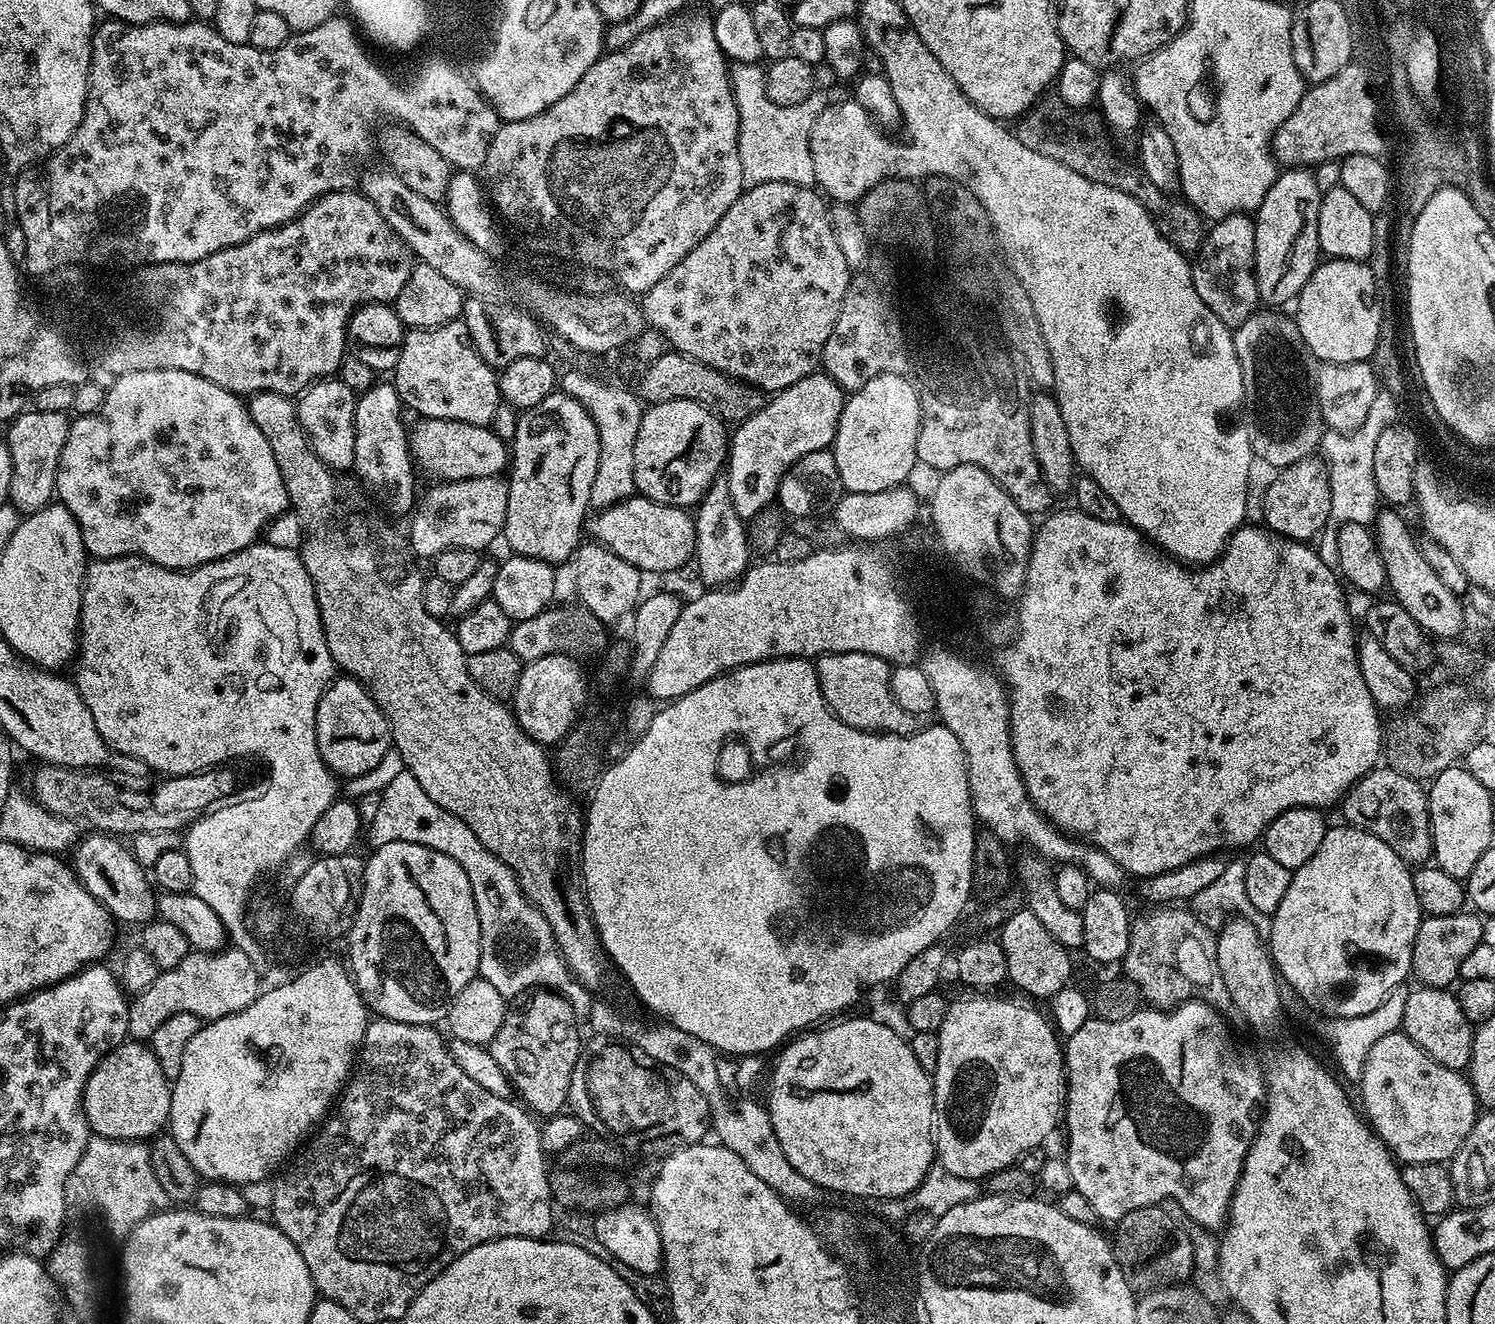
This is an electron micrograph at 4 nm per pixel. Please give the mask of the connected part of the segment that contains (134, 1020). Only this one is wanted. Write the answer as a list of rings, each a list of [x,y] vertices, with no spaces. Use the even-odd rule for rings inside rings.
[[[231,946],[225,947],[219,952],[189,951],[188,956],[182,958],[182,962],[178,962],[178,966],[163,969],[160,976],[154,978],[150,990],[139,993],[129,1003],[128,1035],[136,1042],[151,1041],[154,1030],[158,1030],[158,1026],[162,1026],[162,1022],[166,1022],[166,1018],[174,1018],[174,1014],[194,1014],[202,1022],[238,1014],[260,997],[262,991],[260,972],[261,969],[258,965],[250,962],[250,958],[246,958],[246,954],[242,954],[242,950]]]

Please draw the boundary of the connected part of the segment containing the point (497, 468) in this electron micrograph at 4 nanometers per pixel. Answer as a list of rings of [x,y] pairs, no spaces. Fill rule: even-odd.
[[[419,419],[411,429],[409,447],[415,463],[436,476],[435,479],[469,480],[471,477],[501,475],[510,464],[510,448],[507,441],[497,436],[487,425],[454,422],[453,419]]]

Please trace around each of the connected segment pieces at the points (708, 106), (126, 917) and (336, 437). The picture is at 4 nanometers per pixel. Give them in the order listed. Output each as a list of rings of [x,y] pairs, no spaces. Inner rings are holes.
[[[692,11],[678,12],[663,24],[656,24],[645,32],[640,32],[634,42],[630,42],[622,50],[605,51],[594,62],[594,66],[590,66],[590,70],[582,74],[574,90],[570,90],[566,98],[558,98],[558,102],[542,110],[542,114],[525,120],[501,123],[484,159],[482,180],[495,211],[505,225],[512,224],[513,230],[534,251],[541,252],[544,258],[559,258],[564,262],[573,260],[596,272],[605,272],[606,275],[613,276],[621,284],[617,285],[628,294],[649,292],[658,282],[662,282],[662,278],[666,278],[666,274],[670,274],[670,270],[674,270],[674,266],[678,266],[678,262],[682,262],[682,258],[686,258],[686,254],[690,254],[690,250],[694,250],[694,246],[698,246],[698,242],[702,242],[702,238],[706,238],[706,234],[710,234],[714,226],[718,226],[722,214],[726,214],[726,210],[734,206],[745,189],[738,152],[738,106],[732,93],[730,61],[716,37],[713,17],[709,13],[707,16],[704,12]]]
[[[107,834],[88,835],[92,836],[84,836],[70,856],[72,871],[82,886],[121,925],[143,926],[152,923],[158,916],[158,892],[145,866],[136,860],[135,851],[129,845],[127,848],[123,839]]]
[[[339,378],[318,380],[295,401],[296,413],[318,458],[333,472],[347,473],[354,465],[354,418],[358,393]]]

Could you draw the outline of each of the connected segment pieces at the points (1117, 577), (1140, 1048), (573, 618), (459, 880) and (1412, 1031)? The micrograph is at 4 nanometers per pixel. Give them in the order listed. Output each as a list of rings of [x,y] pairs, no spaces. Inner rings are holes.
[[[1069,506],[1061,512],[1052,510],[1043,517],[1044,520],[1034,532],[1032,542],[1032,553],[1028,563],[1028,573],[1024,583],[1024,591],[1018,598],[1018,629],[1016,638],[999,653],[1000,672],[1003,683],[1008,693],[1008,709],[1010,710],[1010,726],[1012,727],[1012,749],[1016,758],[1024,785],[1028,790],[1028,797],[1034,802],[1034,806],[1040,811],[1041,816],[1049,824],[1056,825],[1063,832],[1069,832],[1074,837],[1086,840],[1088,843],[1106,850],[1118,866],[1124,868],[1129,877],[1143,878],[1145,876],[1157,876],[1163,872],[1174,870],[1178,866],[1186,866],[1203,856],[1210,856],[1221,851],[1223,844],[1233,844],[1236,848],[1244,848],[1263,837],[1264,832],[1282,814],[1291,808],[1318,808],[1327,809],[1327,804],[1339,805],[1344,795],[1357,784],[1367,772],[1377,767],[1382,760],[1382,749],[1384,747],[1385,725],[1380,724],[1381,713],[1376,707],[1370,689],[1366,687],[1366,678],[1362,678],[1362,670],[1358,662],[1356,646],[1358,643],[1358,632],[1352,629],[1352,616],[1348,613],[1348,604],[1344,601],[1344,588],[1341,577],[1334,571],[1333,565],[1322,562],[1319,551],[1311,543],[1303,540],[1287,540],[1285,536],[1269,530],[1267,527],[1248,528],[1241,526],[1237,532],[1233,532],[1231,540],[1225,546],[1219,560],[1200,567],[1192,567],[1181,564],[1173,556],[1165,554],[1157,548],[1148,537],[1144,536],[1127,522],[1115,520],[1114,522],[1102,522],[1098,518],[1090,518],[1090,514],[1081,512],[1075,507]]]
[[[1203,998],[1188,1000],[1177,1008],[1167,1010],[1148,1006],[1130,1014],[1130,1018],[1122,1018],[1122,1022],[1090,1018],[1079,1030],[1074,1030],[1072,1036],[1067,1037],[1062,1048],[1066,1069],[1066,1124],[1068,1120],[1066,1159],[1073,1189],[1082,1194],[1090,1206],[1094,1206],[1094,1212],[1101,1221],[1115,1222],[1130,1214],[1130,1210],[1160,1206],[1165,1200],[1174,1199],[1180,1204],[1183,1215],[1196,1223],[1197,1229],[1220,1230],[1225,1227],[1232,1196],[1236,1193],[1248,1151],[1256,1138],[1258,1117],[1266,1100],[1266,1085],[1261,1061],[1256,1061],[1248,1052],[1240,1056],[1240,1048],[1227,1022],[1216,1012],[1219,1011]]]
[[[549,606],[543,612],[534,614],[534,618],[515,621],[507,647],[511,648],[521,662],[546,658],[547,656],[599,657],[610,643],[609,629],[590,610],[583,606],[576,608],[556,608]]]
[[[386,842],[386,846],[375,849],[371,854],[373,856],[369,855],[364,865],[364,885],[352,918],[352,926],[346,933],[346,941],[348,940],[346,964],[350,969],[350,975],[356,981],[356,988],[365,1005],[377,1017],[407,1024],[439,1025],[447,1021],[448,1011],[454,1006],[454,998],[458,998],[458,994],[462,994],[462,990],[466,990],[466,986],[470,986],[470,982],[477,979],[480,970],[480,923],[470,878],[466,878],[466,870],[462,870],[462,866],[454,862],[454,858],[438,850],[418,846],[414,842]]]
[[[1416,986],[1411,989],[1403,1011],[1402,1030],[1423,1052],[1430,1054],[1434,1062],[1447,1068],[1467,1069],[1474,1046],[1474,1025],[1462,1012],[1460,997],[1447,988],[1425,988]]]

